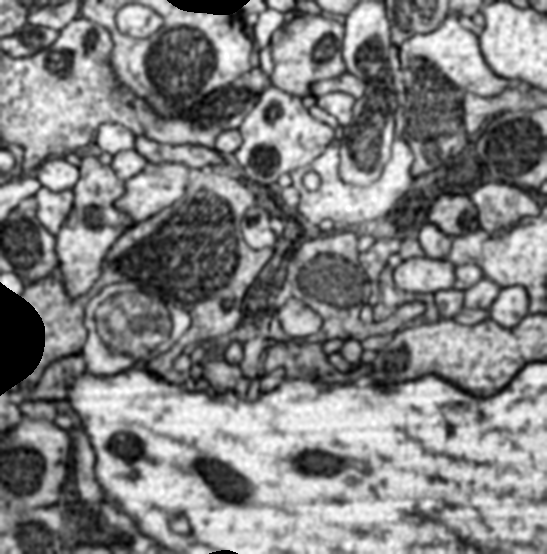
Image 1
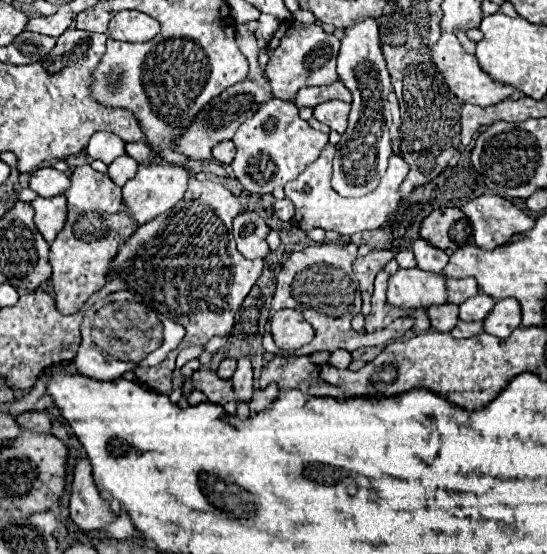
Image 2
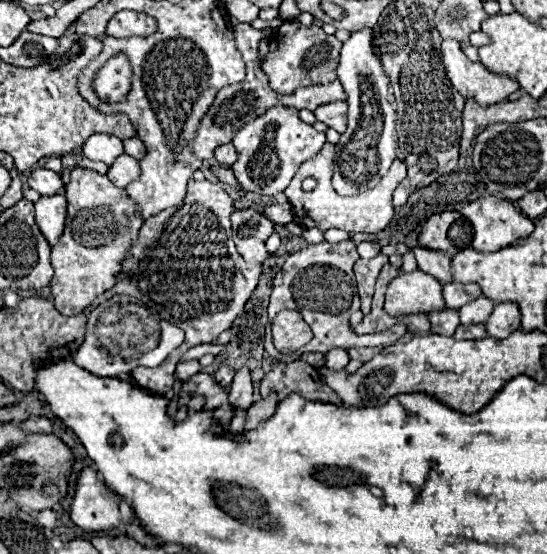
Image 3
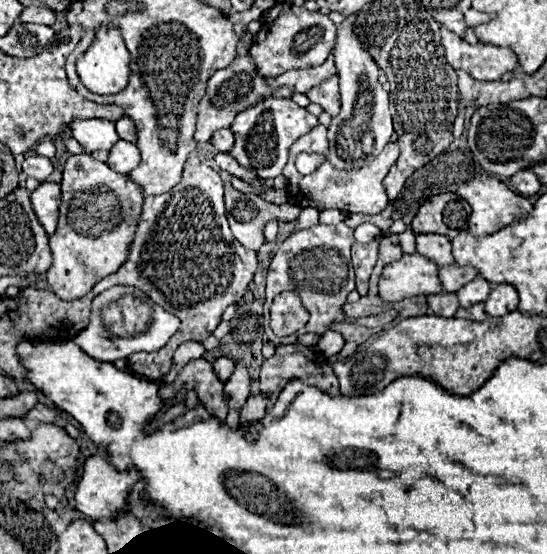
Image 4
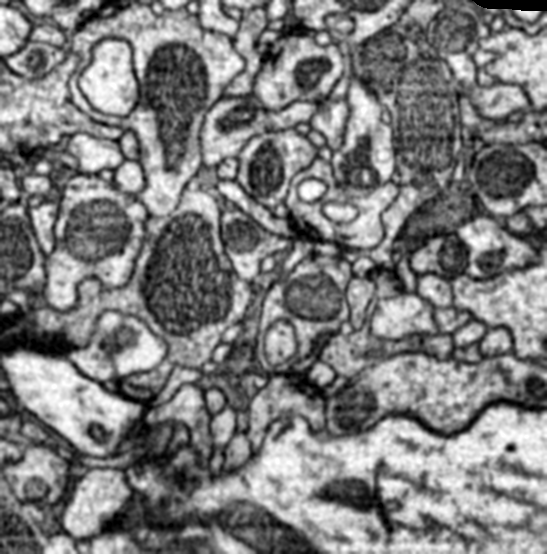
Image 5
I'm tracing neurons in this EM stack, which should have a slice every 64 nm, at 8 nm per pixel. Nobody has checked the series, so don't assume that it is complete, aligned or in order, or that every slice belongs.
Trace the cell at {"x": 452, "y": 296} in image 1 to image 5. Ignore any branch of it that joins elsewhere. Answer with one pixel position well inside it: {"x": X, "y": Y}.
{"x": 440, "y": 346}

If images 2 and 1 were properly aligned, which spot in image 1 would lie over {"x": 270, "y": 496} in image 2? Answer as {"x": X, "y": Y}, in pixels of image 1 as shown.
{"x": 278, "y": 487}

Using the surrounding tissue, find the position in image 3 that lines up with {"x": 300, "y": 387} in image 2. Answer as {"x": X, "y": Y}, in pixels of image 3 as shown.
{"x": 300, "y": 387}

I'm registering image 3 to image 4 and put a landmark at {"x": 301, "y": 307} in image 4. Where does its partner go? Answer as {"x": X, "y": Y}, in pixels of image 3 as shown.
{"x": 303, "y": 325}

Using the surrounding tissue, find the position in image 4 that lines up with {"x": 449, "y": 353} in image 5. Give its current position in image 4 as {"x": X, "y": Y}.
{"x": 455, "y": 316}

